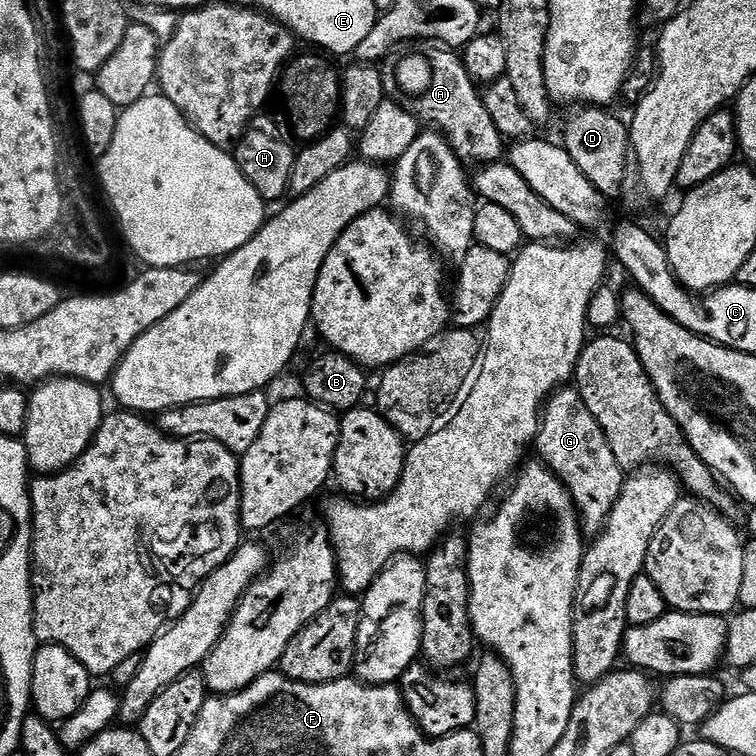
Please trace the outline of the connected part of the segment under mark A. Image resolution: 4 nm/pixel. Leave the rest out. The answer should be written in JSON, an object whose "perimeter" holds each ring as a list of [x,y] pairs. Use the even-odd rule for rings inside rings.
{"perimeter":[[[435,40],[419,41],[415,47],[411,43],[397,44],[396,47],[388,49],[388,55],[382,61],[382,71],[385,97],[397,101],[408,112],[413,112],[417,120],[425,125],[434,126],[435,131],[447,138],[457,156],[466,160],[468,156],[469,165],[472,163],[472,166],[483,166],[505,159],[506,137],[500,133],[498,126],[494,126],[494,118],[490,118],[490,110],[486,110],[484,97],[478,91],[476,81],[470,78],[463,59],[447,44],[437,44]]]}

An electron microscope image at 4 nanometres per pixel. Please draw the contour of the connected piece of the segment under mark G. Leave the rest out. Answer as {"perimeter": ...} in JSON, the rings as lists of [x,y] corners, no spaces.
{"perimeter":[[[575,386],[557,388],[543,405],[534,452],[540,455],[537,456],[539,463],[549,468],[568,488],[585,537],[599,536],[614,502],[618,502],[626,472],[618,458],[614,458],[610,442],[606,442],[606,434],[602,434],[602,426],[598,426],[598,418],[590,414]]]}

